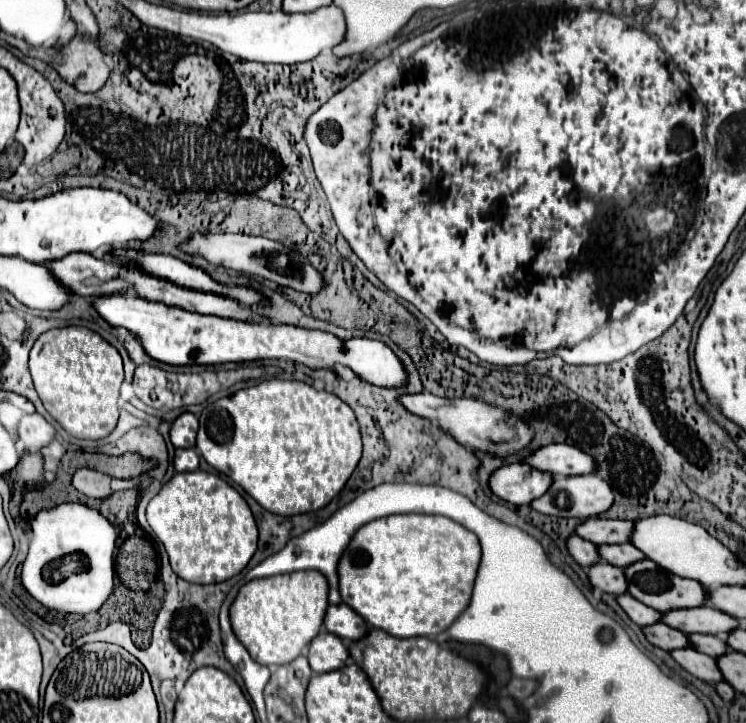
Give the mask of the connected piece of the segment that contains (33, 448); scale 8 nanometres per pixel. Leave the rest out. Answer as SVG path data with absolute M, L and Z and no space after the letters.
M27 414L19 424L19 438L25 442L29 452L39 452L39 448L47 446L55 436L53 426L41 414Z

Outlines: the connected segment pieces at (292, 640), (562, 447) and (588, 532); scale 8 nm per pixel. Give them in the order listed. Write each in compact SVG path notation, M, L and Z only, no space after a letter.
M305 570L247 582L229 608L229 620L237 640L255 662L263 666L281 666L295 660L319 634L327 606L325 576L317 570Z
M547 444L545 448L539 448L523 458L523 464L525 462L541 472L551 472L553 476L589 474L595 468L595 462L589 454L581 452L579 448L571 448L569 444Z
M589 518L575 528L575 534L593 542L593 544L623 544L629 542L629 532L633 522L627 520L605 520Z

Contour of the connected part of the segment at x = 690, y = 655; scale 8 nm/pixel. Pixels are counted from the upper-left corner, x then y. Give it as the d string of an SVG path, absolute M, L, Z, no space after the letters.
M691 646L681 648L681 650L673 650L671 656L683 670L687 670L689 674L693 674L699 680L705 680L709 684L715 684L715 682L723 680L721 672L715 664L715 658L711 658L707 654L701 654L697 650L693 650Z

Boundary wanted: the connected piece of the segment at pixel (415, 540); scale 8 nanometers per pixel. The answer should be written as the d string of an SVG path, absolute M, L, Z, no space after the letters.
M393 514L361 526L337 564L341 600L373 628L397 638L435 636L443 632L469 604L473 580L481 560L481 546L473 532L445 516Z

